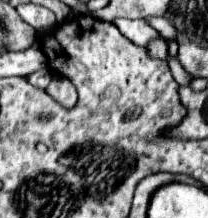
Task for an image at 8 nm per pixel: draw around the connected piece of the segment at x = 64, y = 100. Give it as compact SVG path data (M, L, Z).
M52 79L45 90L65 109L71 109L77 102L76 88L68 79Z

